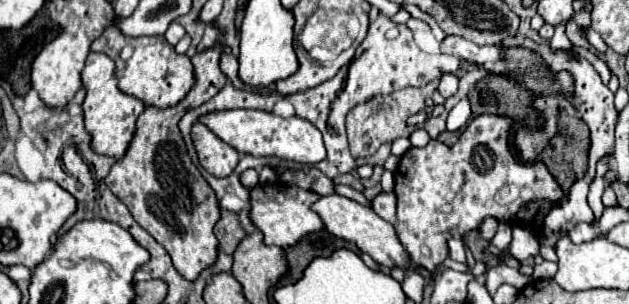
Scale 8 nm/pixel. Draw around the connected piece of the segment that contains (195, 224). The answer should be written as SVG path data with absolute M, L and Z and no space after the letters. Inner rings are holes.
M215 44L193 56L197 82L177 106L145 108L145 112L137 120L137 132L125 158L117 160L109 176L105 178L109 190L121 202L125 202L135 222L143 226L161 246L165 246L175 270L191 282L205 268L217 262L219 242L213 234L213 228L219 222L221 208L213 188L193 166L177 124L185 112L205 104L227 84L227 76L221 72L219 66L223 50L223 44Z

